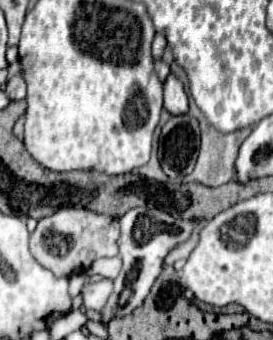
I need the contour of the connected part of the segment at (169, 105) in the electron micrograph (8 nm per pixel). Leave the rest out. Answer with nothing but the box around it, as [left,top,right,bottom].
[164,73,188,115]

